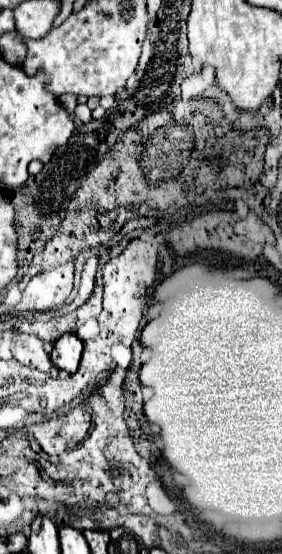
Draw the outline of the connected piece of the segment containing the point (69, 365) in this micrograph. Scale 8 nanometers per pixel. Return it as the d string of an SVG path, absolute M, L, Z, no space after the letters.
M67 332L55 342L53 352L51 352L51 360L57 368L73 374L79 366L81 352L83 352L83 342L75 334Z

